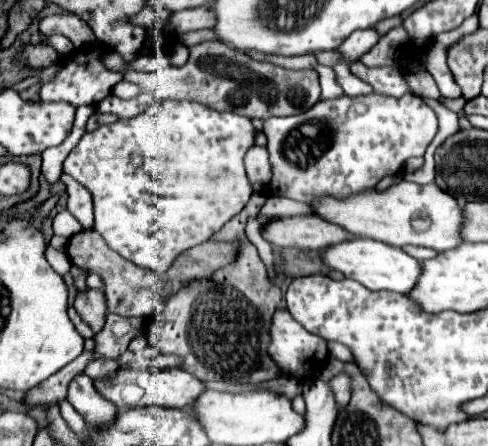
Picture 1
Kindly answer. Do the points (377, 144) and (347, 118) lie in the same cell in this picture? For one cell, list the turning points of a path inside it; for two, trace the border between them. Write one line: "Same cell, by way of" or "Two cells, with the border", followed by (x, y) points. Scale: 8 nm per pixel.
Same cell, by way of (363, 134)

